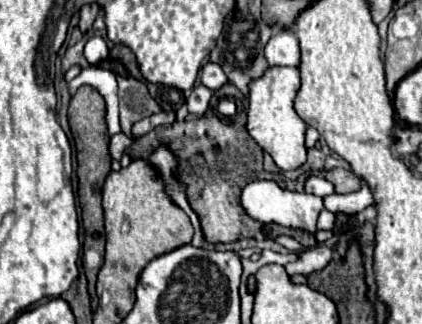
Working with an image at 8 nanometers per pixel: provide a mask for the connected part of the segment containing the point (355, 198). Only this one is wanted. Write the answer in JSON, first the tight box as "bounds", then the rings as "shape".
{"bounds":[323,185,373,215],"shape":[[[363,185],[359,191],[355,193],[347,193],[347,195],[327,195],[323,199],[324,207],[329,209],[331,213],[345,213],[345,215],[355,215],[359,211],[363,211],[365,207],[369,207],[373,203],[373,193],[371,189],[367,189],[367,185]]]}

